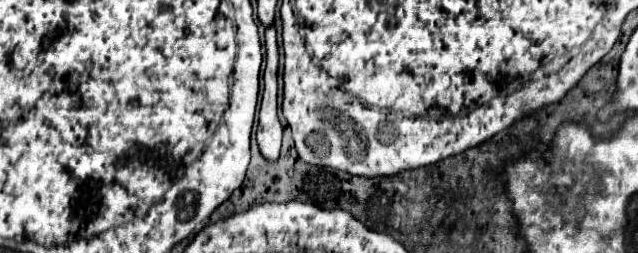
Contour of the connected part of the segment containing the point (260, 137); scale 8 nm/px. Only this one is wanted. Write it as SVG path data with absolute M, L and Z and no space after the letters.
M275 26L267 28L265 32L265 54L267 54L267 66L263 74L263 100L259 110L259 126L257 126L257 144L263 154L263 158L269 158L269 162L277 162L279 150L281 150L281 138L283 128L277 116L277 66L279 66L279 52L277 52L277 38L275 38Z

